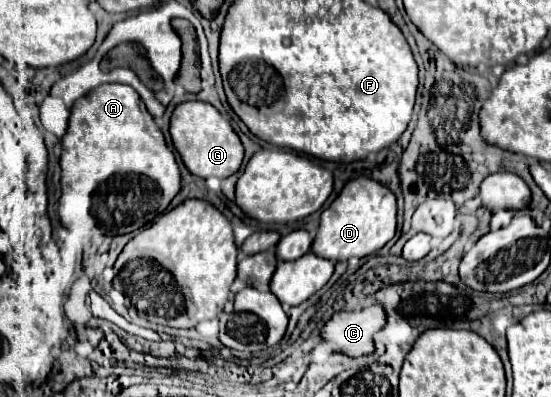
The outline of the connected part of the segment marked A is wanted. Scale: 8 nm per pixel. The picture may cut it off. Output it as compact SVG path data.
M101 84L89 94L81 96L69 116L69 128L61 138L61 198L59 218L71 232L95 232L117 236L135 232L155 220L179 192L179 168L173 152L167 148L165 138L153 116L147 112L139 94L127 84Z

